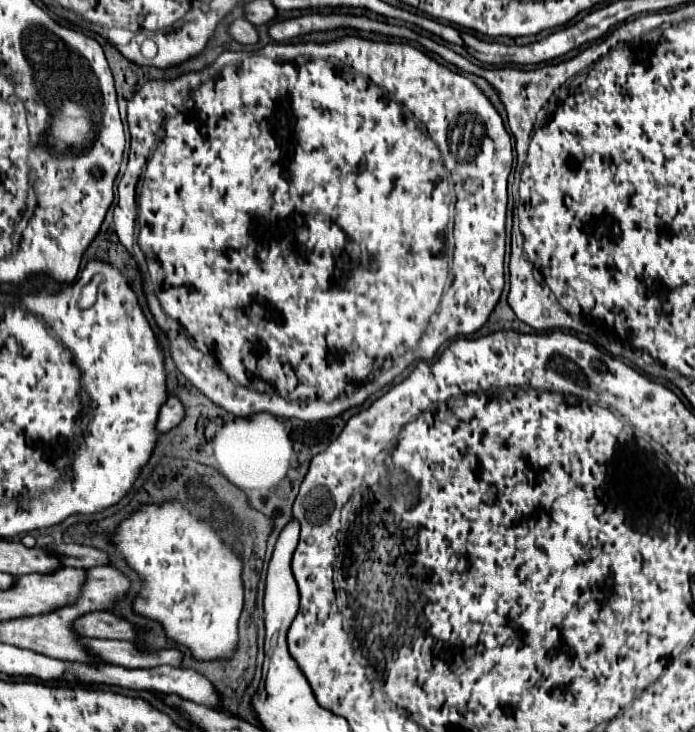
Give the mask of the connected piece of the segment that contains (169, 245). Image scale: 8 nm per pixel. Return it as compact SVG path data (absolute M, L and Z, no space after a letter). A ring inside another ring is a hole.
M348 34L332 42L268 44L264 52L222 52L216 62L200 72L142 84L128 100L127 122L132 142L128 168L118 184L119 200L114 208L116 234L138 264L148 308L170 342L176 370L214 404L234 416L248 418L250 414L270 412L278 418L300 418L306 422L336 418L348 408L364 404L368 396L390 384L412 362L432 360L444 342L476 332L488 320L502 294L506 180L514 163L512 136L504 128L498 110L472 80L438 64L410 44L366 40ZM152 132L154 152L150 156L150 150L144 146L146 142L150 146ZM450 174L454 174L452 180L458 192L452 266L442 250L442 234L450 208Z

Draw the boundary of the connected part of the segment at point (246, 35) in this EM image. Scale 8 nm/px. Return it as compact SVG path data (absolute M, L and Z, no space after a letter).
M234 20L230 26L228 26L228 34L240 42L240 44L254 44L258 40L258 34L256 34L256 28L246 22L246 20Z

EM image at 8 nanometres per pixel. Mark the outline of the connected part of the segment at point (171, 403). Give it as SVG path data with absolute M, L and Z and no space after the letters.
M170 396L170 398L162 404L162 408L160 408L158 422L156 422L156 432L160 432L160 434L168 432L170 428L174 428L174 426L182 420L182 416L184 416L184 408L182 408L180 400L174 398L174 396Z

